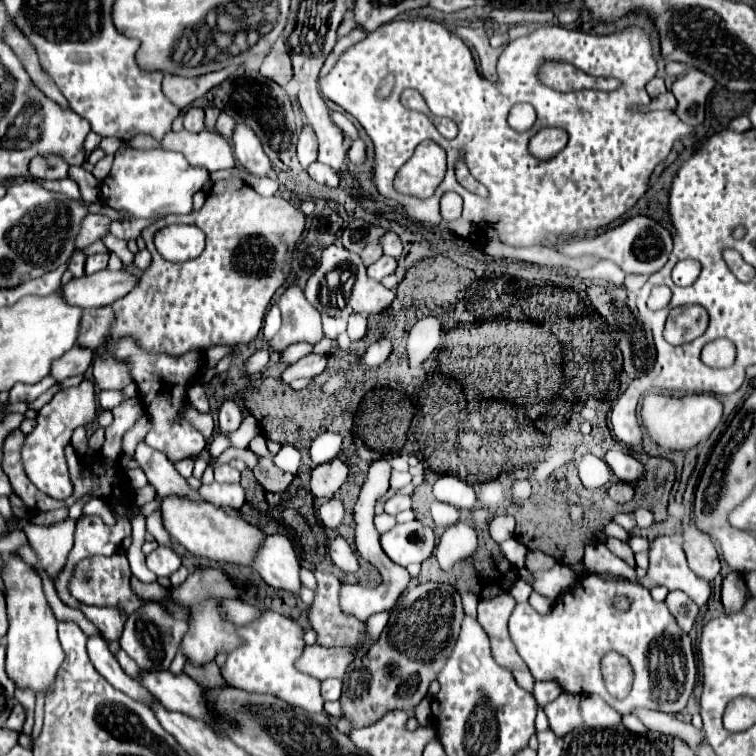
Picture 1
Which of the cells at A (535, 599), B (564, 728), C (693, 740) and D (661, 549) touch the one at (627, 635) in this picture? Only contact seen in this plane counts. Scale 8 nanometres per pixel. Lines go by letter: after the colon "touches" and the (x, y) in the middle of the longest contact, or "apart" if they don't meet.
A: touches (537, 611)
B: touches (572, 692)
C: touches (655, 710)
D: touches (643, 586)

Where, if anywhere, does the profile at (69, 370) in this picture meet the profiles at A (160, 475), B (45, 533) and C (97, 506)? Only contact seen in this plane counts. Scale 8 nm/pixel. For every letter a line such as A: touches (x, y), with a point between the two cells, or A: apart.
A: apart
B: apart
C: apart

